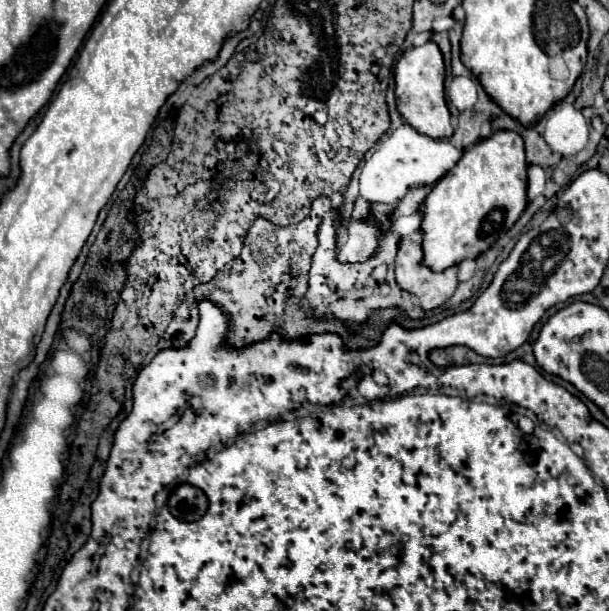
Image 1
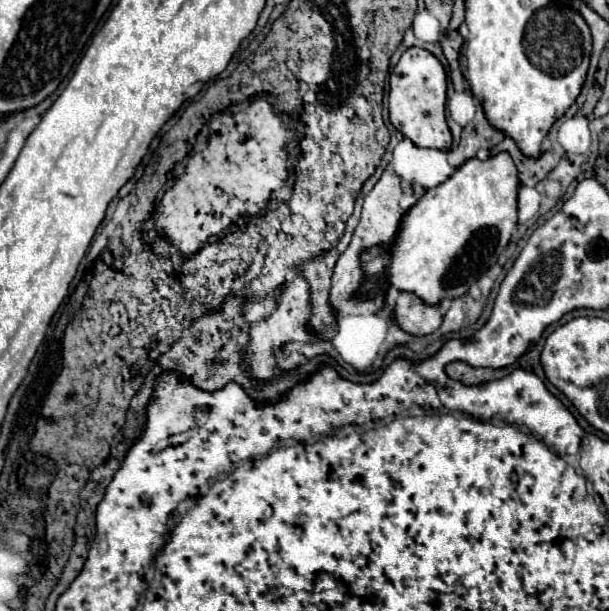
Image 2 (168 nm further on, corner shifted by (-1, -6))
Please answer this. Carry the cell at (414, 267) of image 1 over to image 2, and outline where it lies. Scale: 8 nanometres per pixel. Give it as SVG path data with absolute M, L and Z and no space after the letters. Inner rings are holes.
M400 293L396 299L396 323L410 335L430 335L442 323L440 305L428 307L412 293Z

